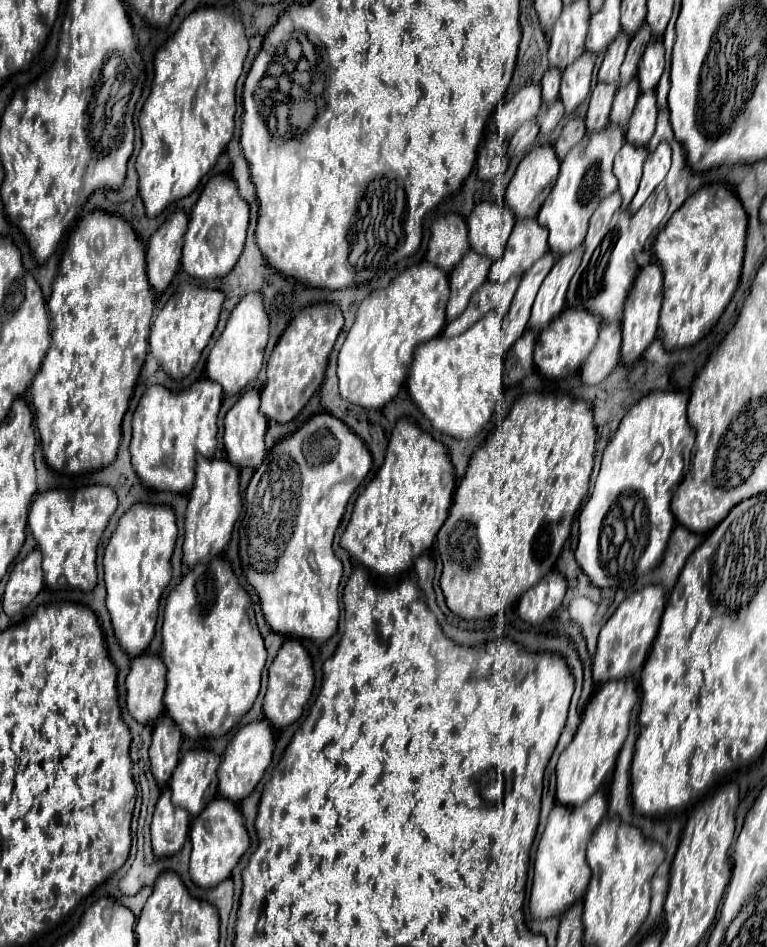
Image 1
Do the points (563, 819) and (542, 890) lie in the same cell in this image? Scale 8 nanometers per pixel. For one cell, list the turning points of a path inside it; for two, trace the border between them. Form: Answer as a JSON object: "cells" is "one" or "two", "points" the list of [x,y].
{"cells":"one","points":[[556,855]]}

